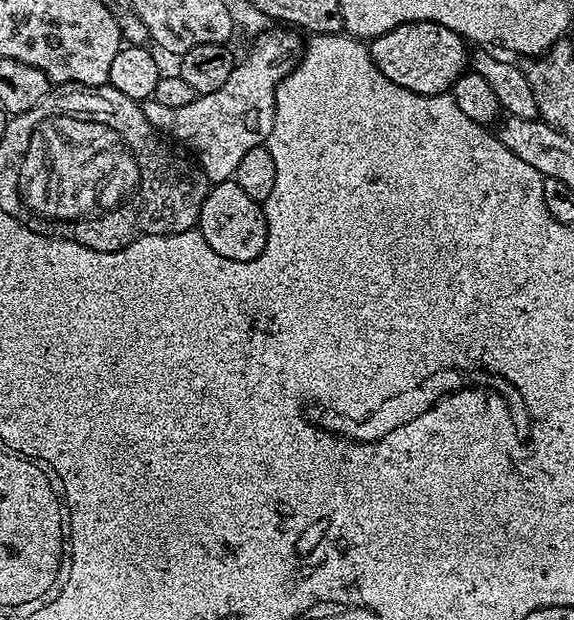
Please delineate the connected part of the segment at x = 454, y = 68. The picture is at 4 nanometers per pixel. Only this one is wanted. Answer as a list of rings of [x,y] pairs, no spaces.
[[[427,20],[396,26],[396,30],[388,30],[388,34],[380,34],[369,41],[368,47],[372,62],[380,74],[384,74],[384,78],[396,82],[396,86],[404,86],[404,90],[425,96],[449,93],[456,78],[460,78],[468,68],[467,41],[448,30],[448,26]]]

